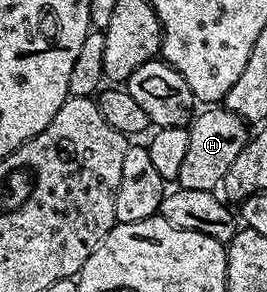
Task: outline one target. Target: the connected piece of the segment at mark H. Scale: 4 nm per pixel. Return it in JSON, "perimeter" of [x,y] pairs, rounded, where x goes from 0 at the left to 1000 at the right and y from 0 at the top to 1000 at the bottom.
{"perimeter":[[[835,366],[768,373],[779,373],[768,387],[738,384],[700,432],[712,503],[697,514],[697,558],[682,558],[682,586],[659,603],[670,644],[712,654],[805,651],[835,623],[846,586],[861,586],[861,558],[906,531],[906,503],[936,479],[933,418]]]}

